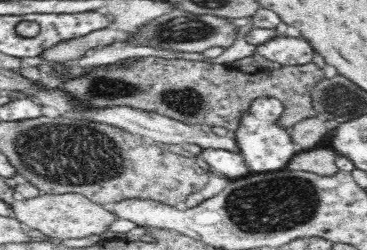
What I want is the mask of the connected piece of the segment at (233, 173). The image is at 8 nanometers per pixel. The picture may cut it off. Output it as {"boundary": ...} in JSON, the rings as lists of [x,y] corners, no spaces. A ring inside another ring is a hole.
{"boundary":[[[201,149],[200,156],[210,168],[229,179],[241,179],[252,174],[243,155],[223,149]]]}

